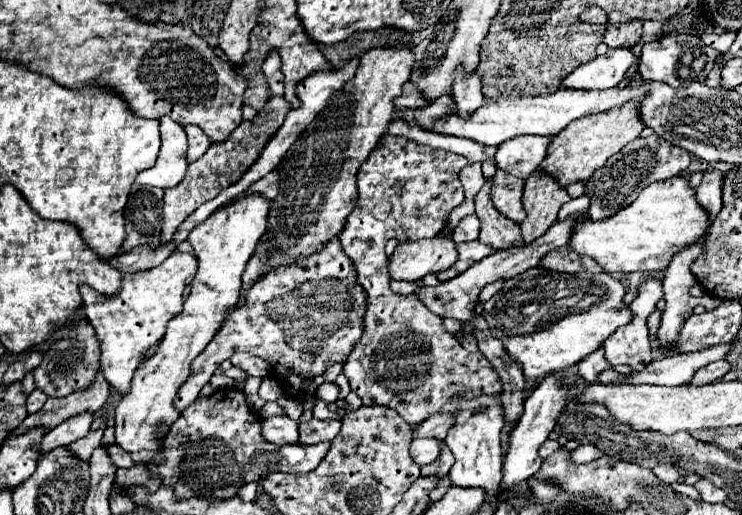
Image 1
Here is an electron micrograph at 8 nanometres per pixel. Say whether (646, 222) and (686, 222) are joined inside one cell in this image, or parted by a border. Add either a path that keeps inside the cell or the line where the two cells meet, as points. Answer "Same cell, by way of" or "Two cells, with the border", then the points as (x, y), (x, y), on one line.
Same cell, by way of (666, 223)

